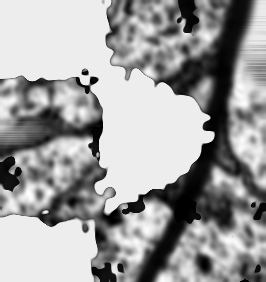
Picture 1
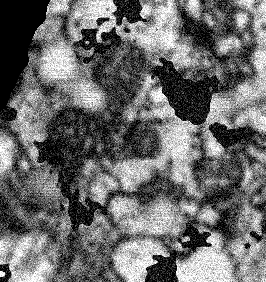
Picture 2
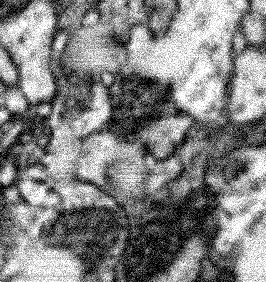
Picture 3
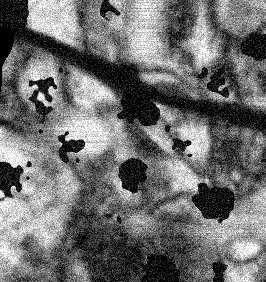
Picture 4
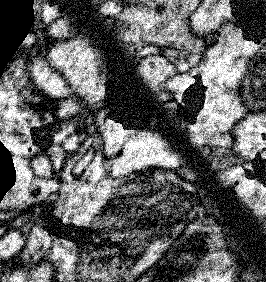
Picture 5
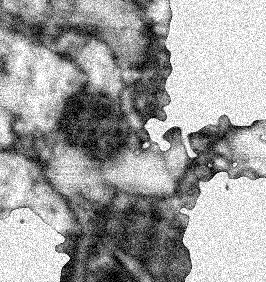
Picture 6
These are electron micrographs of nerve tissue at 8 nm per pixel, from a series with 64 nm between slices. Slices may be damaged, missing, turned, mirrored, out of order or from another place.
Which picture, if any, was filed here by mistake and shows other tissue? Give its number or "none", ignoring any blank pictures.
1

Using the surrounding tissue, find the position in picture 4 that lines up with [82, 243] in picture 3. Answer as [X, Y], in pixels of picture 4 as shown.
[185, 251]

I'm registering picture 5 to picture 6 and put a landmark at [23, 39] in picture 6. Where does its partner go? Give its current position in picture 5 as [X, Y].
[215, 59]

